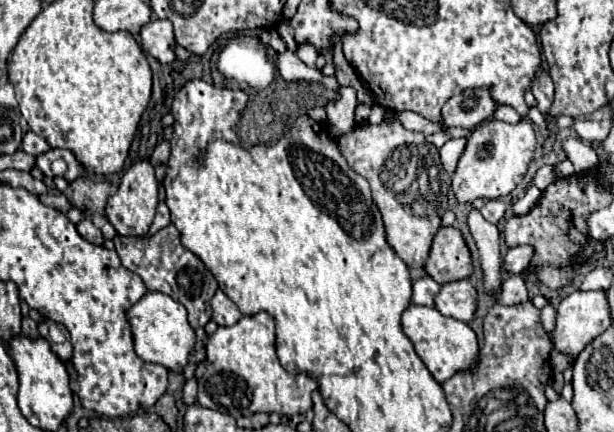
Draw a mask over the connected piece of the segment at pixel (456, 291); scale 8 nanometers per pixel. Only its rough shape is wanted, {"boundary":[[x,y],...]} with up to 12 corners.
{"boundary":[[468,280],[444,284],[434,306],[444,316],[470,322],[476,290]]}

